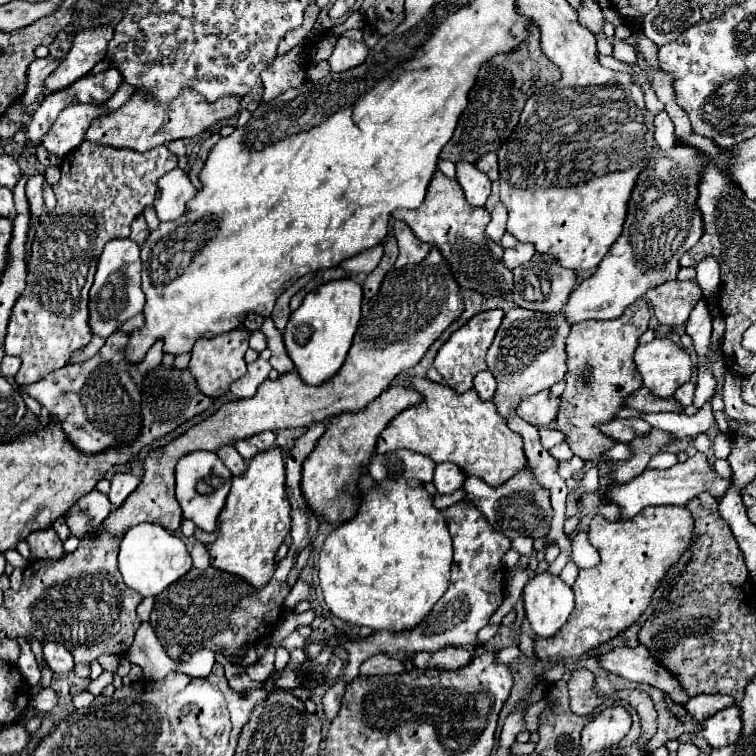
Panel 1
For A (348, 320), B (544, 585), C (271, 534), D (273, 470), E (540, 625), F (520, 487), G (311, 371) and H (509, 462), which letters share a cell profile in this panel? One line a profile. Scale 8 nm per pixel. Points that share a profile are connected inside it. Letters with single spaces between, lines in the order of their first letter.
A G
B E
C D
F
H

